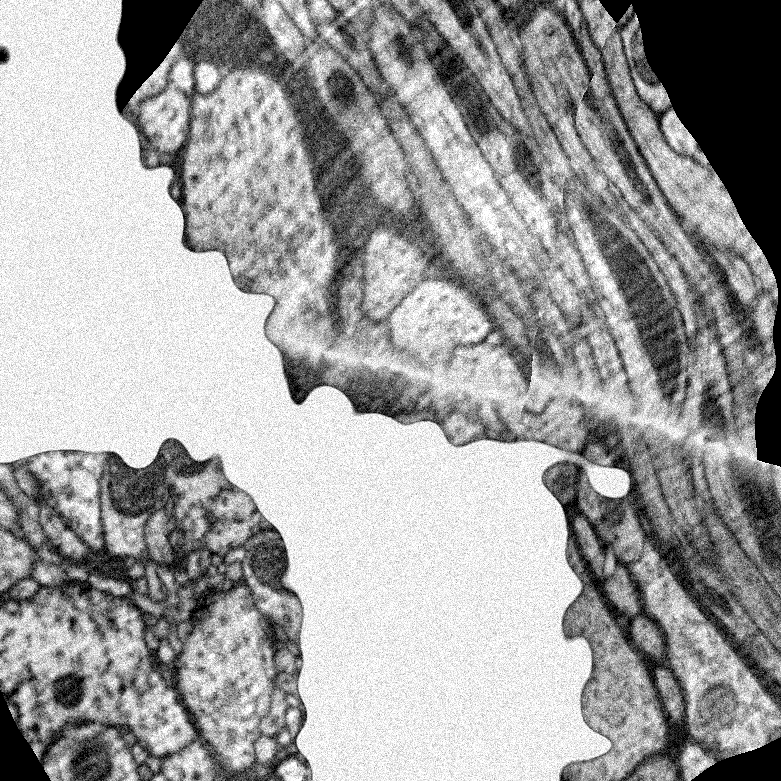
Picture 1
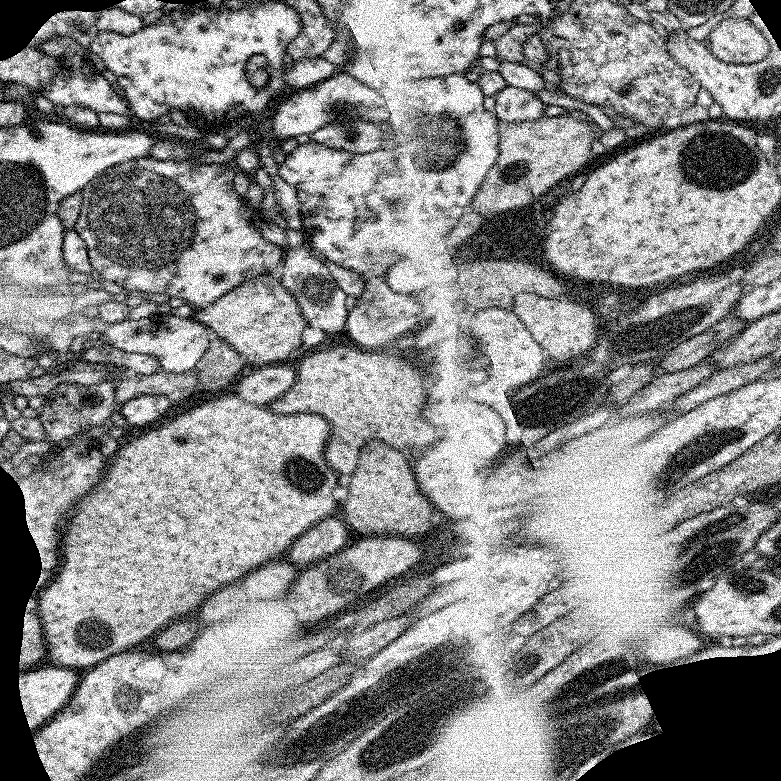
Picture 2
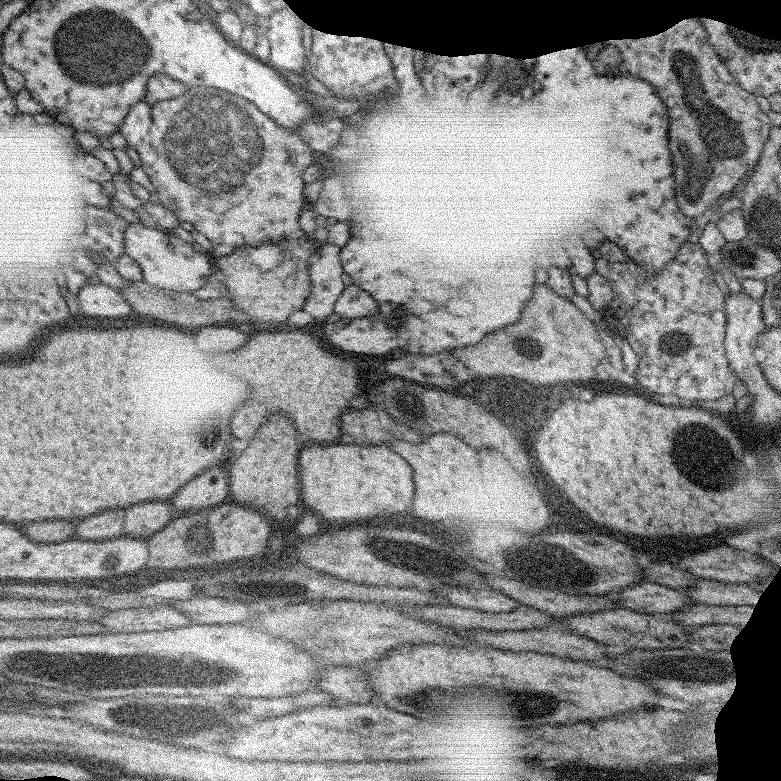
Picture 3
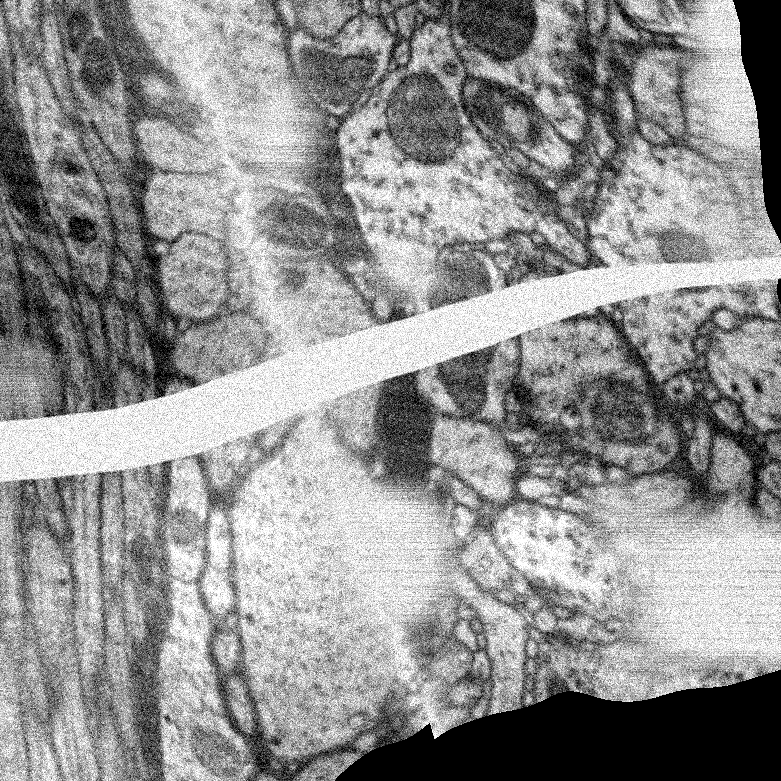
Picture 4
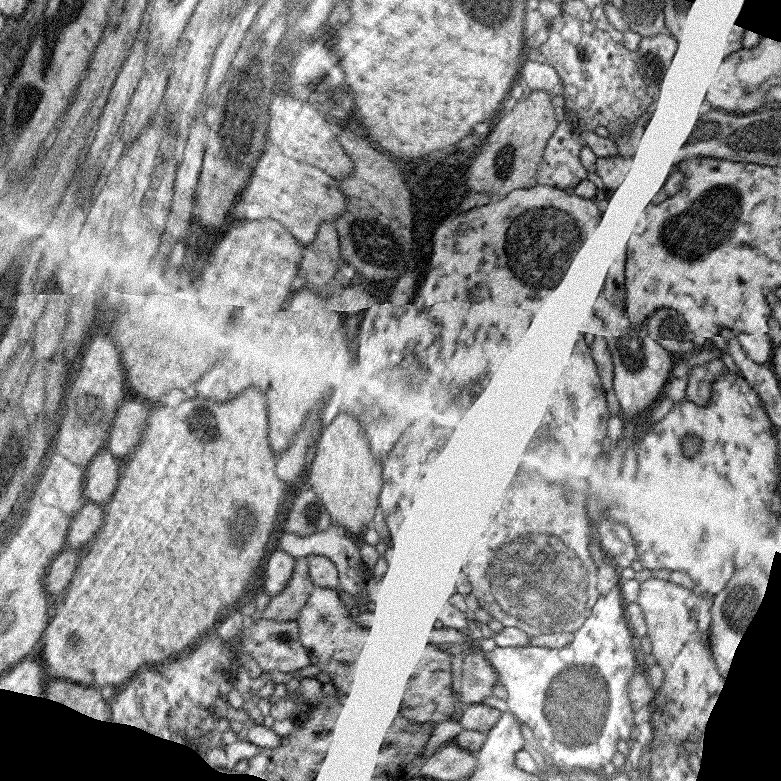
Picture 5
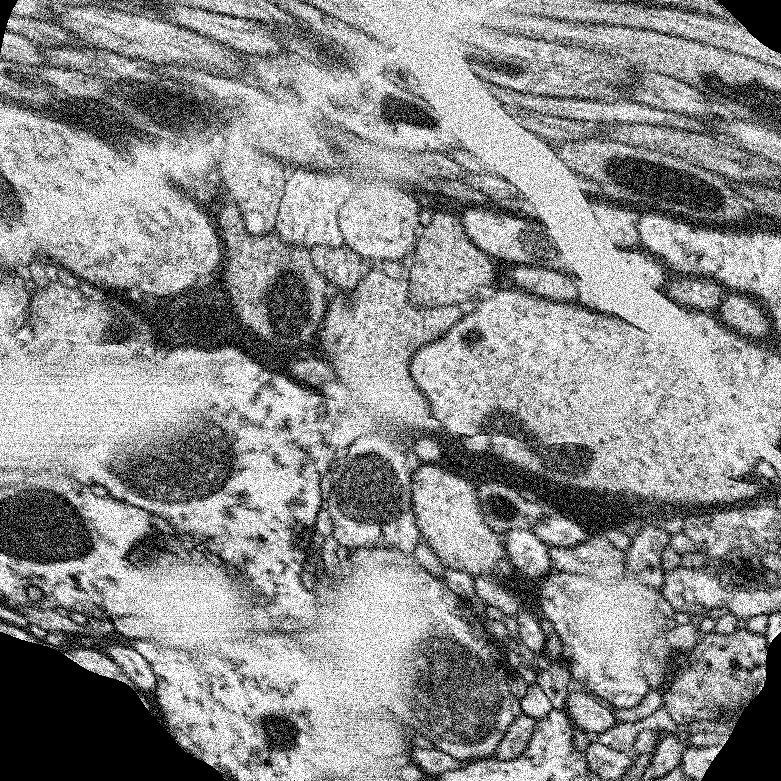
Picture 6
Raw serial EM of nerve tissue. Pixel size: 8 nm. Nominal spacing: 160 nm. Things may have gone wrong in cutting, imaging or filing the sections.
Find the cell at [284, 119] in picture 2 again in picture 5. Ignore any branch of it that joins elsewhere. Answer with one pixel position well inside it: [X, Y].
[640, 367]

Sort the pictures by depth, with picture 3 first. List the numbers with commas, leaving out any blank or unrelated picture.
3, 2, 5, 6, 4, 1

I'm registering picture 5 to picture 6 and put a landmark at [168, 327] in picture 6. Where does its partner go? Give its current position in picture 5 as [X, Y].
[468, 174]

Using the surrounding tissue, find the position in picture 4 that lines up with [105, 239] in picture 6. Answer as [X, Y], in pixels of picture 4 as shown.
[253, 49]

